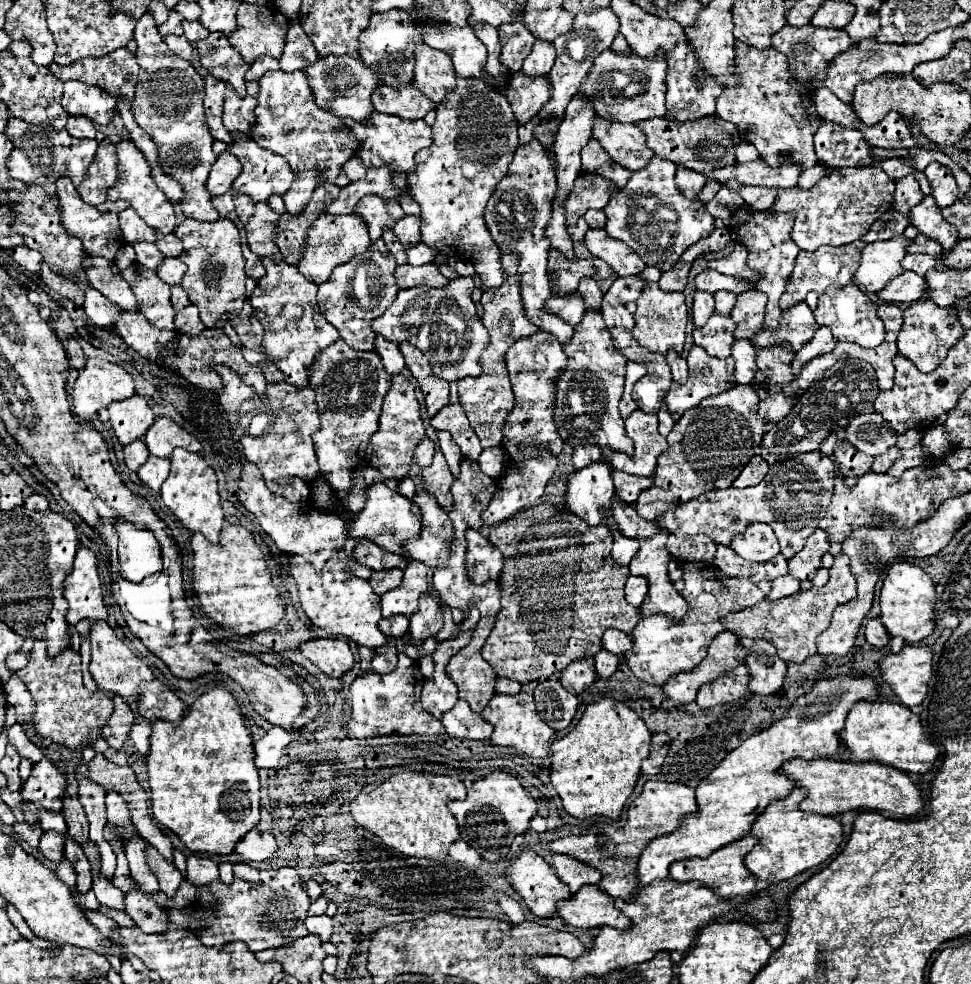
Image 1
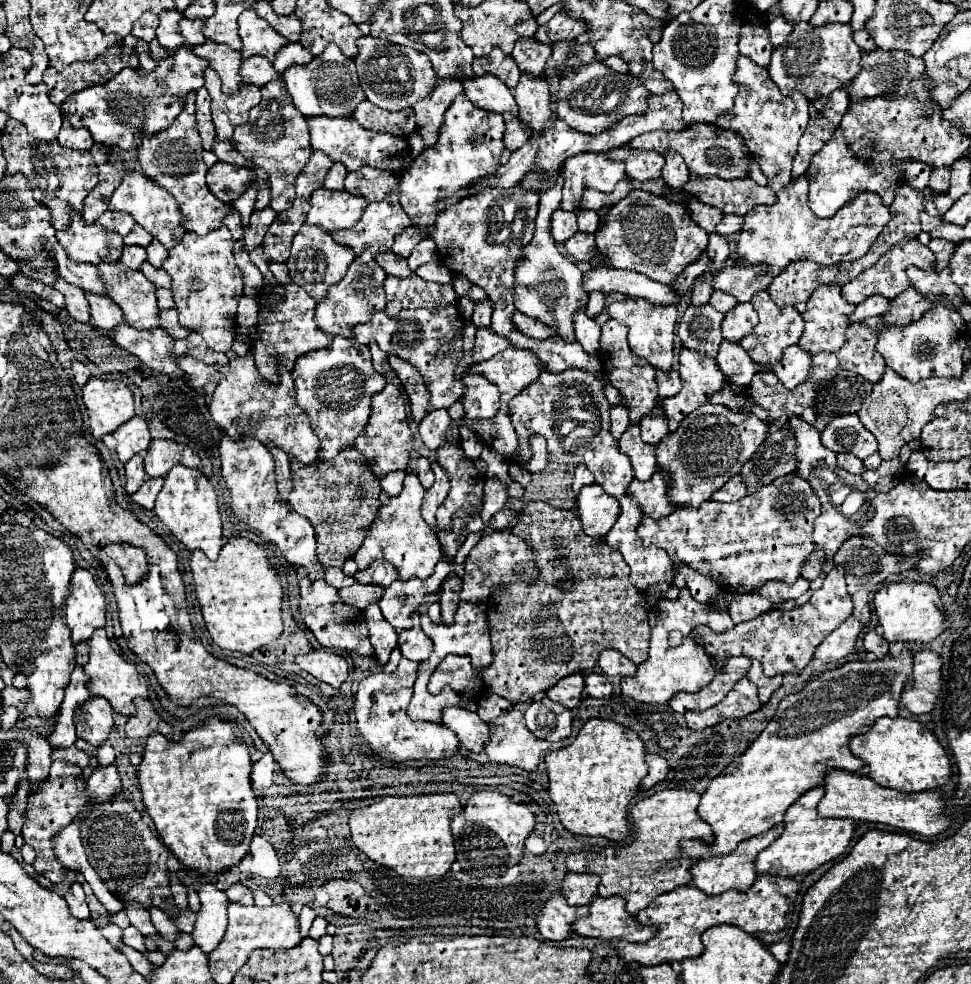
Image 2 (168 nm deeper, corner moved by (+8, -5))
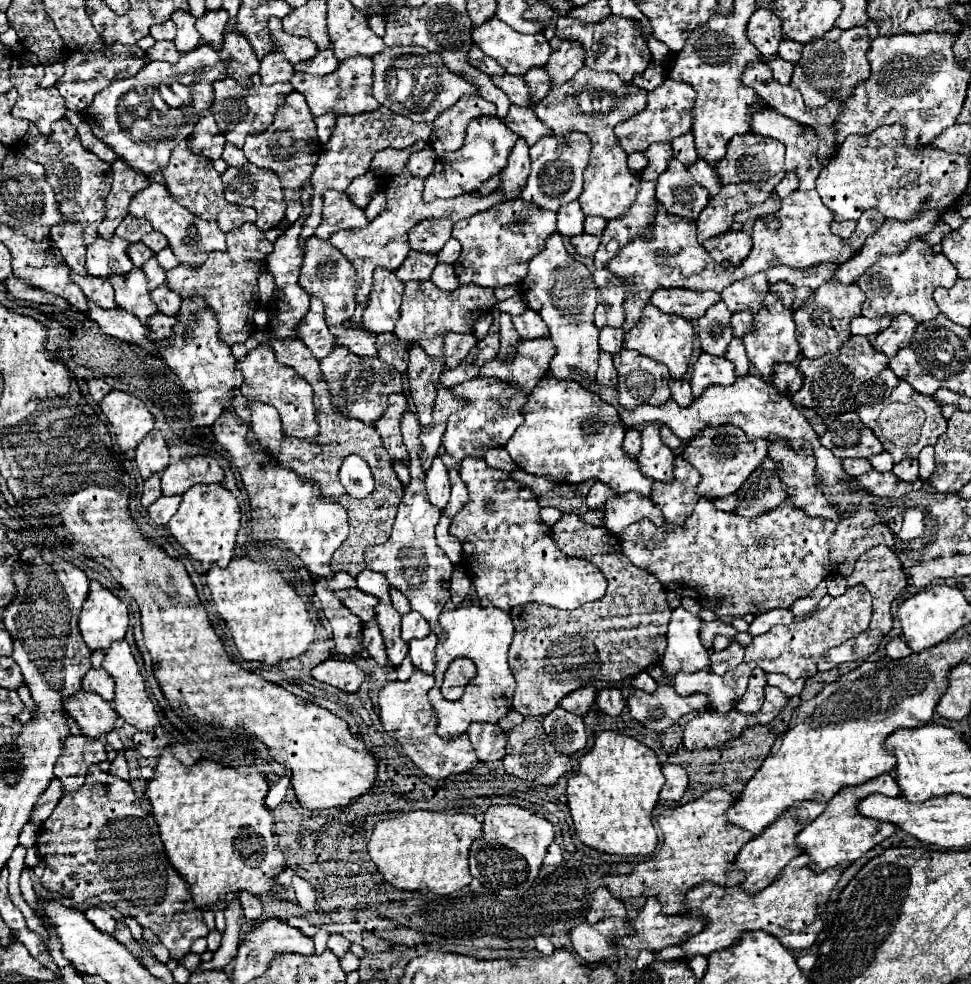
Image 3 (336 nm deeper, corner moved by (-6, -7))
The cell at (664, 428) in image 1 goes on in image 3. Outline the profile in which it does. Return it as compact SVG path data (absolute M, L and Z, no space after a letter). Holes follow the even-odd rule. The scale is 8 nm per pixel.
M661 426L661 440L663 440L663 444L665 446L669 446L671 450L677 450L679 446L681 446L681 438L677 438L673 432L671 432L671 428L667 428L667 426Z

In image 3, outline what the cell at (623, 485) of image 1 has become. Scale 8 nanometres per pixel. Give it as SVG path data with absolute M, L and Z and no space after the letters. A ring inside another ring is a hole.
M675 456L673 476L671 484L653 484L651 500L663 510L669 524L683 524L699 502L699 472L687 460Z

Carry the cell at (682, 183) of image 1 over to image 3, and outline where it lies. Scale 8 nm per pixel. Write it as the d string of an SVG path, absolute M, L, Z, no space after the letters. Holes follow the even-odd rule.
M691 132L687 136L679 136L671 142L673 150L675 150L675 158L685 164L685 166L691 166L695 160L697 160L697 150L695 150L695 140L691 136Z

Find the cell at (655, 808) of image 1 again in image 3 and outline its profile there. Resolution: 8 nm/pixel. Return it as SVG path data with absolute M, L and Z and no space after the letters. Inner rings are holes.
M709 790L699 800L693 800L675 810L665 810L659 816L663 830L663 846L655 858L639 862L639 868L627 876L605 876L605 886L627 910L639 910L645 898L653 896L661 902L665 914L685 914L687 890L704 882L727 887L728 864L735 862L737 852L751 840L751 832L727 820L727 808L737 800L737 794L727 790Z

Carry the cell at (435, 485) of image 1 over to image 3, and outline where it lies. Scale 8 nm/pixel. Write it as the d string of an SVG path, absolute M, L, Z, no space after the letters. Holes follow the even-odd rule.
M449 470L449 482L451 482L451 500L449 500L449 506L445 508L443 514L453 518L467 502L467 488L465 488L457 470Z

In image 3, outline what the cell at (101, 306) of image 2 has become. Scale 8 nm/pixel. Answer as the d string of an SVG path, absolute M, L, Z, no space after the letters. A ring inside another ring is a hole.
M71 272L73 282L83 290L83 294L87 298L91 298L95 304L99 304L101 308L117 308L115 300L113 300L113 288L109 284L109 280L103 278L95 278L95 276L79 276L75 272Z

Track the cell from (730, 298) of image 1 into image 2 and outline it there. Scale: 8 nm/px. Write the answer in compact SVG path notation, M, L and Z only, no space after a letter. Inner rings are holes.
M713 292L711 294L711 300L709 300L709 304L715 308L715 310L719 310L719 312L729 312L735 304L737 304L737 300L733 298L733 296L729 296L729 294L725 294L725 292Z

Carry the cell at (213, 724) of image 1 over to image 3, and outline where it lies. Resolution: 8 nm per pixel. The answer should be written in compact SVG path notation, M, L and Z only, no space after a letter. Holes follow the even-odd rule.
M171 746L163 748L145 796L151 802L165 854L189 884L197 908L207 908L229 892L247 890L253 896L279 892L275 878L287 868L287 856L273 842L273 816L265 806L267 790L257 766L235 770L201 760L187 768L173 756Z

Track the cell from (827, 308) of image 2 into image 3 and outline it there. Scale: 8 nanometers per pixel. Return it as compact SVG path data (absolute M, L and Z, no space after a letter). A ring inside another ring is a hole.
M829 280L819 286L811 300L793 312L793 320L799 328L799 346L805 358L819 358L823 354L835 352L845 340L849 340L849 324L853 318L861 316L863 292L857 284L841 284L839 280Z

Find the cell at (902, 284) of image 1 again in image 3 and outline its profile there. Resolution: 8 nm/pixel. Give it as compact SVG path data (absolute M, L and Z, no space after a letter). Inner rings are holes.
M883 316L883 318L875 318L875 320L869 320L869 318L855 318L851 322L851 332L853 334L861 334L861 336L873 336L873 334L879 334L883 332L883 328L887 328L887 324L891 324L891 318L889 316Z

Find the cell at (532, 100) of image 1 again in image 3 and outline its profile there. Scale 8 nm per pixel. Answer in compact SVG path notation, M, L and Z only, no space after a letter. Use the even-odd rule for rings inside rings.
M519 138L513 152L511 152L511 156L509 156L507 168L501 172L499 188L507 188L507 192L511 192L511 188L515 188L515 196L507 196L507 200L519 198L519 192L523 190L523 184L527 182L529 168L531 168L529 146L525 144L523 138Z

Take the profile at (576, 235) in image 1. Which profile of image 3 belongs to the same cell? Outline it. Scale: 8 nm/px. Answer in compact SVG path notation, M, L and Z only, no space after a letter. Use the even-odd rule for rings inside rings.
M577 200L569 202L567 206L559 208L559 212L557 212L557 232L567 238L577 236L583 232L583 220L585 220L585 216L579 208L579 202Z

